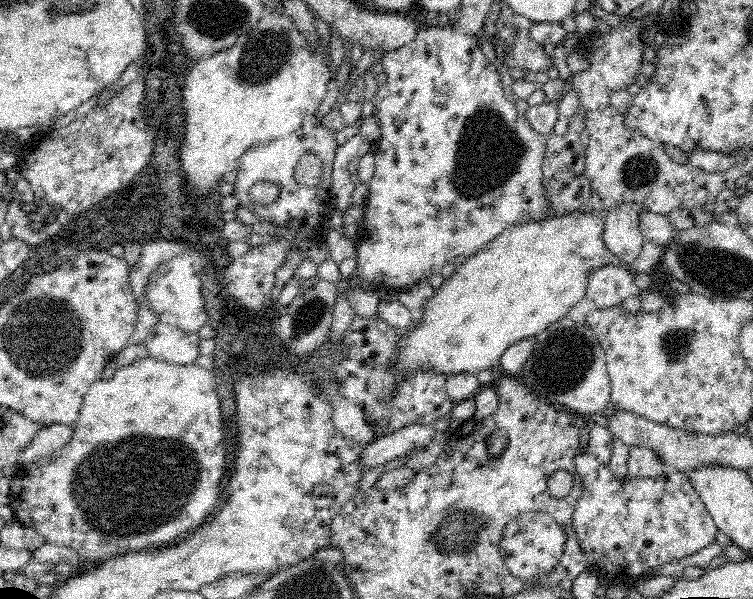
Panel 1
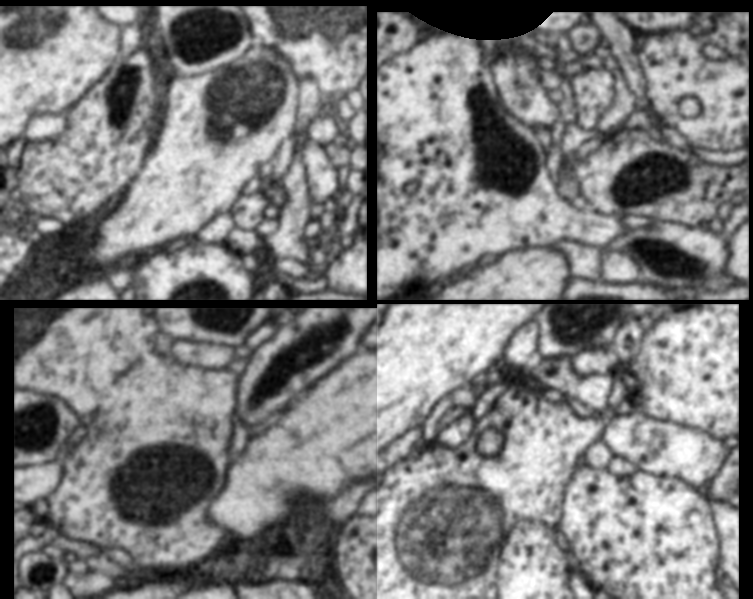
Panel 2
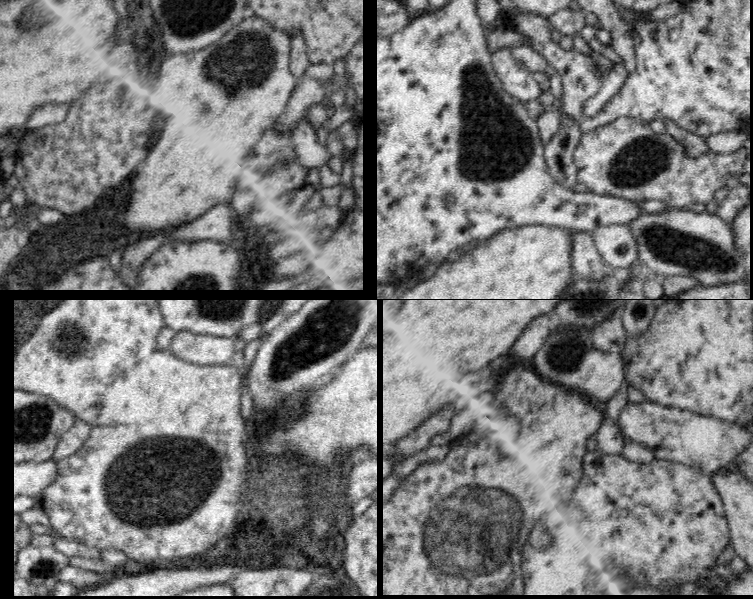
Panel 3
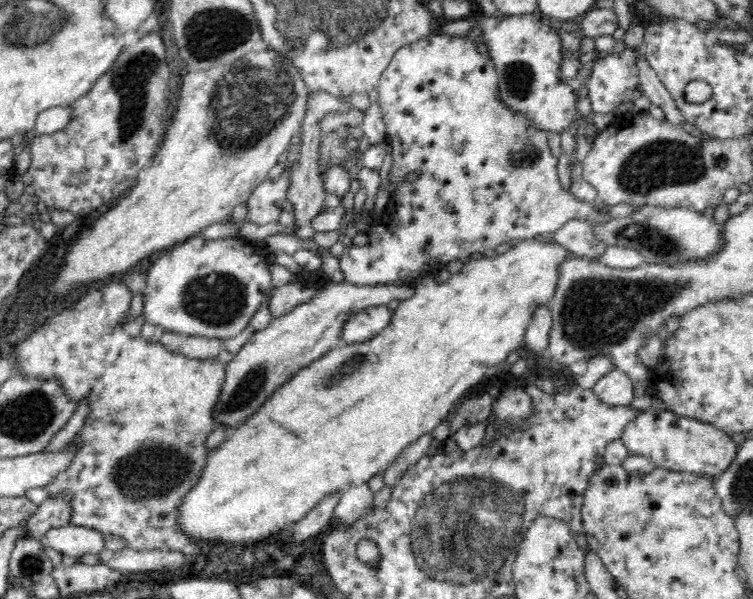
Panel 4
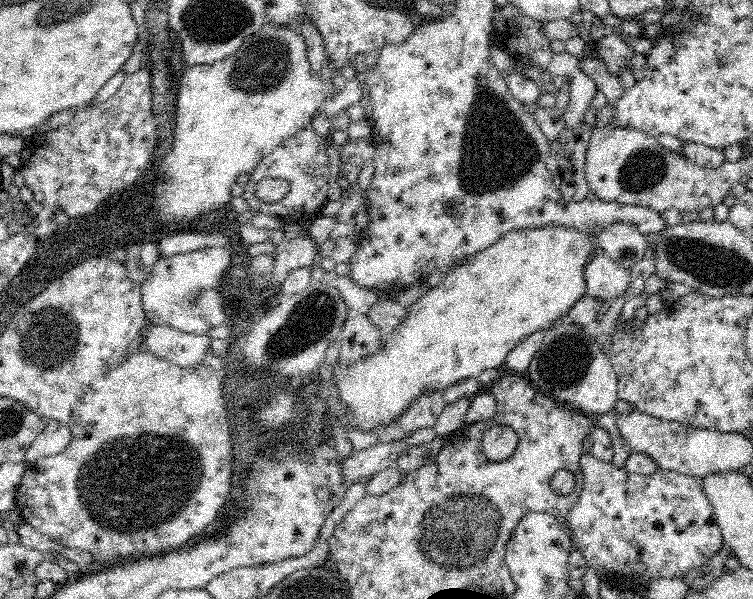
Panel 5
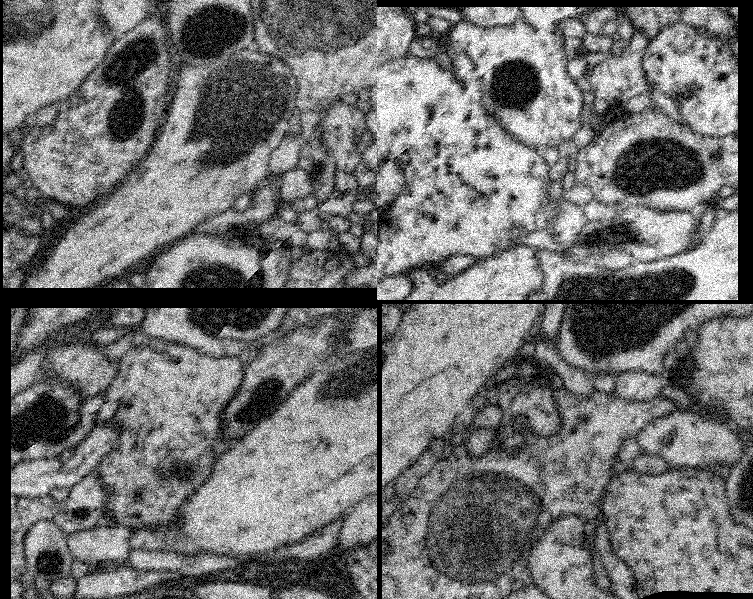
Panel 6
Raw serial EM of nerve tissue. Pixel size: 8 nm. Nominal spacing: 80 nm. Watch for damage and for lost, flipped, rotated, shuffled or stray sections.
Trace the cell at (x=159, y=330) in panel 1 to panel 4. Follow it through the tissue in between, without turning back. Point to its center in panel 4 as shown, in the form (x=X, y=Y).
(x=192, y=347)

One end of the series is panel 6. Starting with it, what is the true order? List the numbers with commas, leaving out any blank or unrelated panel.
6, 4, 2, 3, 5, 1

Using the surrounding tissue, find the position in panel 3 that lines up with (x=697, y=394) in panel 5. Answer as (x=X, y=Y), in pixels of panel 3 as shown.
(x=698, y=384)

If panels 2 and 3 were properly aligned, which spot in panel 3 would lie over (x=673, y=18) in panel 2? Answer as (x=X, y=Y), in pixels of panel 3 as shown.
(x=669, y=0)

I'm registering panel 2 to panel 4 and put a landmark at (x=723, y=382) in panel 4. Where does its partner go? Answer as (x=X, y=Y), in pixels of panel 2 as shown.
(x=709, y=386)

